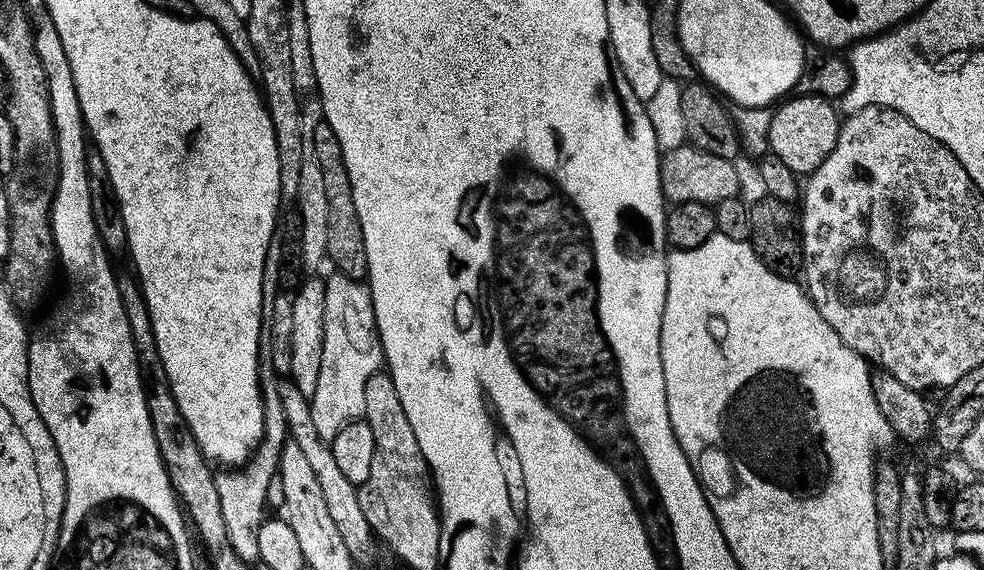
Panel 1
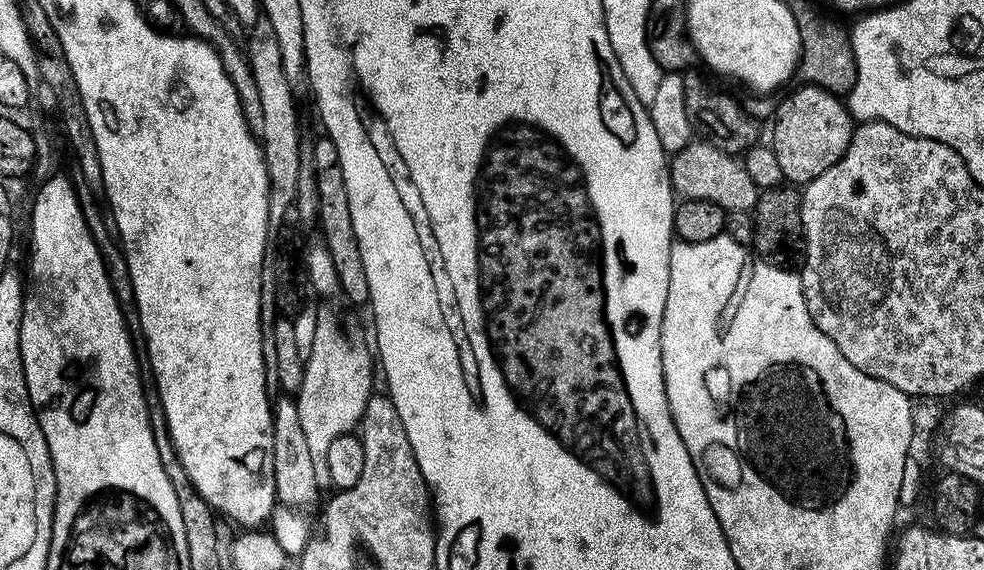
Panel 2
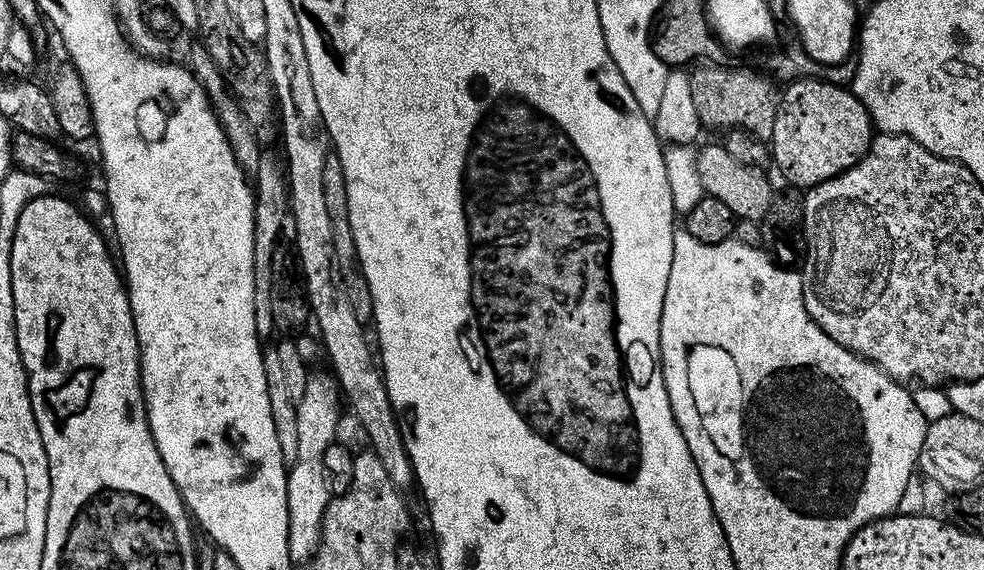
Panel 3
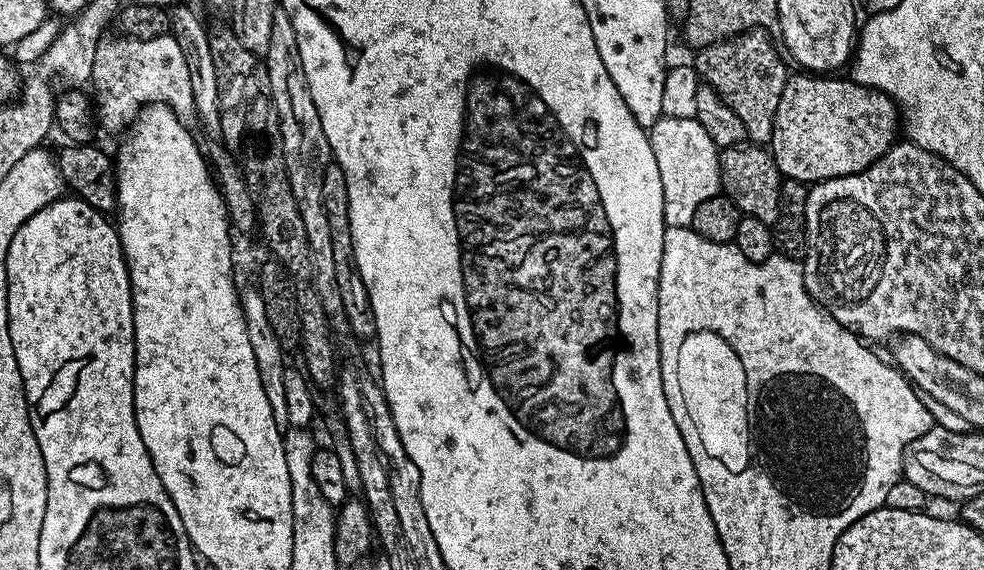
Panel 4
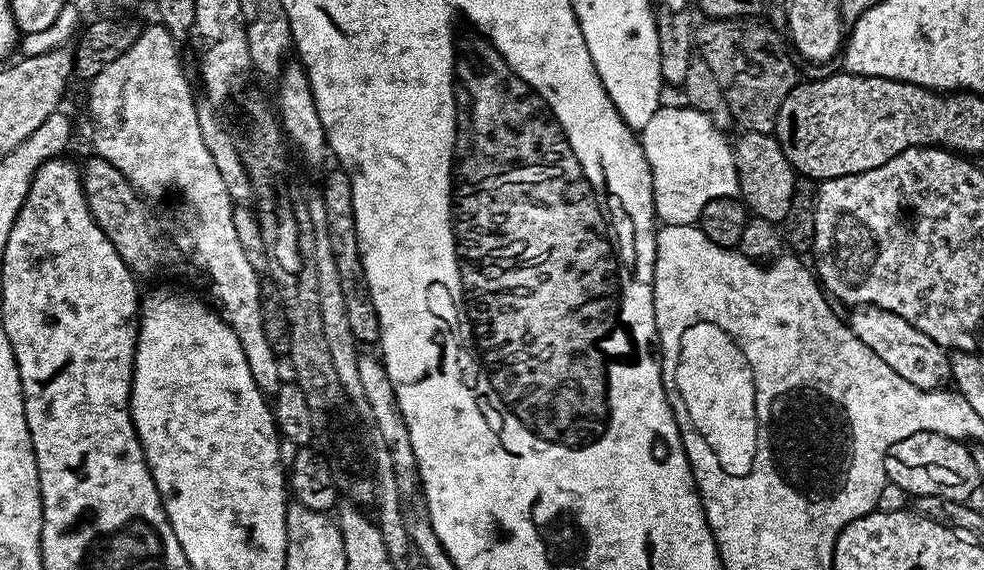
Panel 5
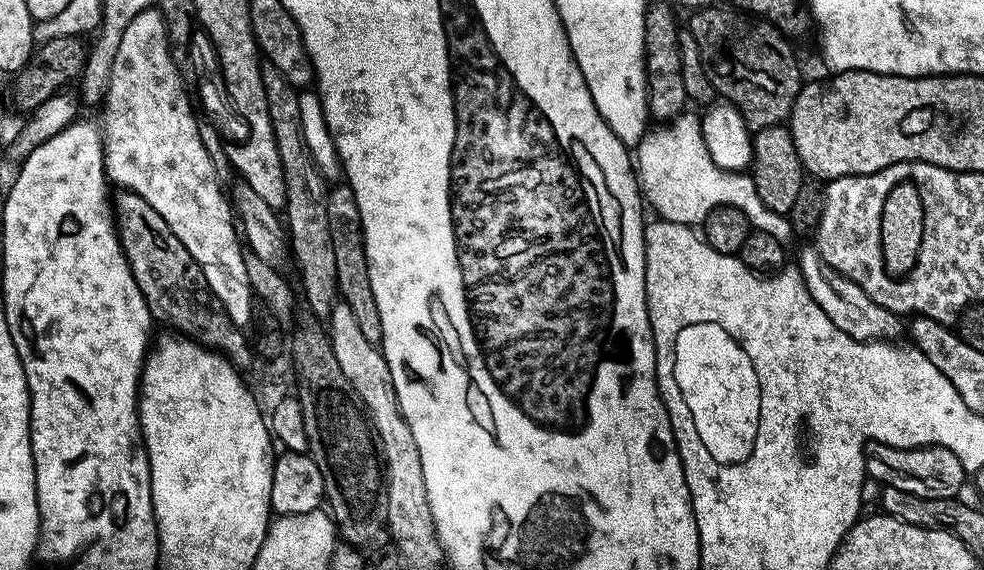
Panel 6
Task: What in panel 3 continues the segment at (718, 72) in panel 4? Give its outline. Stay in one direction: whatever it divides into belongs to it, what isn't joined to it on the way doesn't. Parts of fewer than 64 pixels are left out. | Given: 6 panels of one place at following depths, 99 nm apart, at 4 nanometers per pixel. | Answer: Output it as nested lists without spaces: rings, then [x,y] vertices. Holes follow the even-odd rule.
[[[696,66],[691,69],[689,75],[690,89],[691,89],[691,97],[694,100],[695,109],[698,112],[698,118],[700,119],[701,125],[705,129],[708,128],[720,128],[719,130],[727,130],[729,128],[741,128],[742,130],[746,130],[750,134],[754,134],[758,137],[759,140],[763,140],[765,142],[771,141],[772,135],[774,134],[774,118],[776,117],[776,106],[778,103],[778,92],[775,92],[772,87],[774,87],[773,81],[769,79],[767,75],[763,71],[755,72],[752,68],[700,68],[704,66]]]

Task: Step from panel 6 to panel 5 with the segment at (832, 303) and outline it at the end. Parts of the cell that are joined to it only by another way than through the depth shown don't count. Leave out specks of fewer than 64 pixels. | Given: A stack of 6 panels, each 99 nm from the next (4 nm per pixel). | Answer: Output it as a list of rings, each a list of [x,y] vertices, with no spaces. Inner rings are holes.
[[[856,306],[851,309],[852,312],[846,316],[848,329],[861,340],[894,374],[902,374],[906,382],[910,382],[919,388],[939,389],[947,385],[950,380],[950,356],[945,349],[941,348],[938,342],[934,342],[918,326],[910,326],[906,318],[898,318],[890,310],[882,310],[871,306]]]

